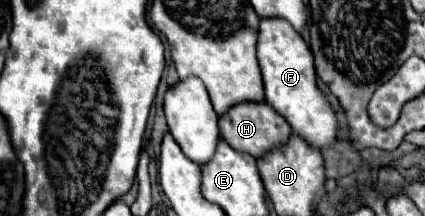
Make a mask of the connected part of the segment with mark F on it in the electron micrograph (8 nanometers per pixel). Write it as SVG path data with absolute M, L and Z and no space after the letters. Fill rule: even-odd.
M261 18L257 36L257 60L263 74L265 102L271 104L293 128L293 134L305 142L321 148L331 146L337 134L337 120L333 108L323 98L315 82L313 54L301 34L283 18Z

